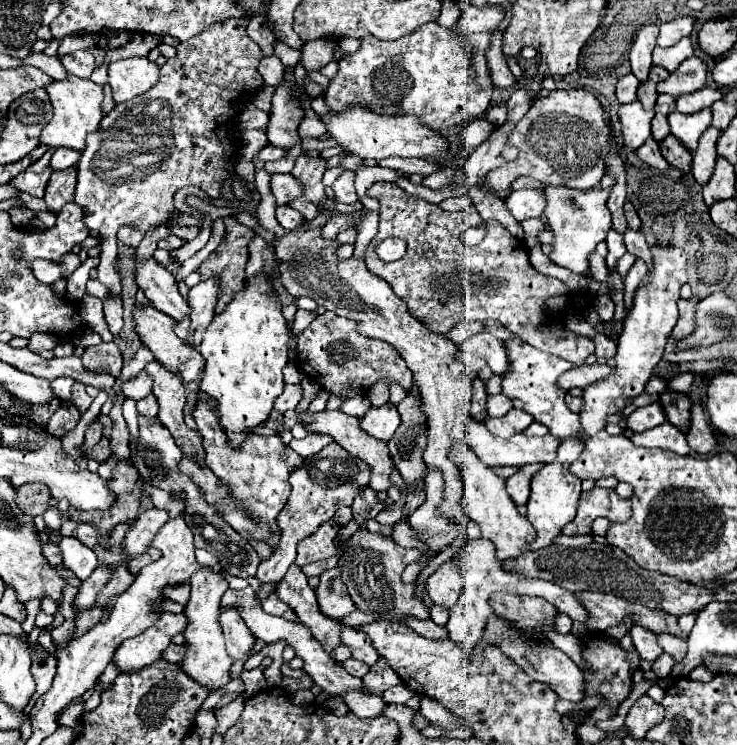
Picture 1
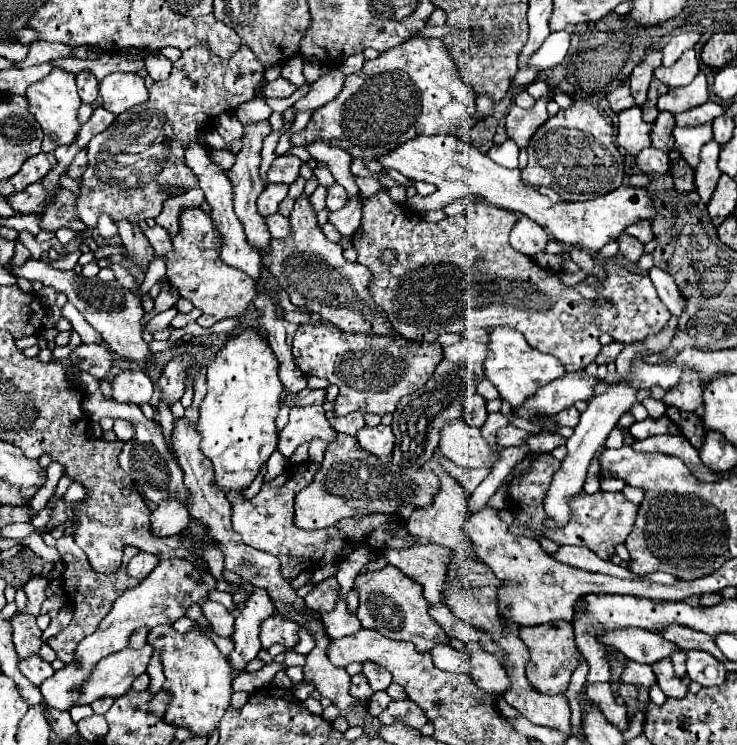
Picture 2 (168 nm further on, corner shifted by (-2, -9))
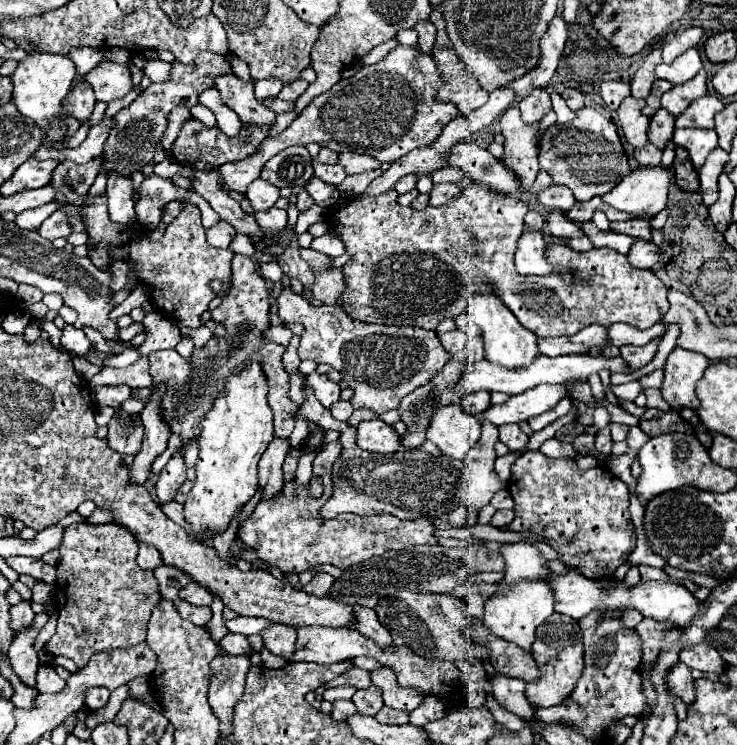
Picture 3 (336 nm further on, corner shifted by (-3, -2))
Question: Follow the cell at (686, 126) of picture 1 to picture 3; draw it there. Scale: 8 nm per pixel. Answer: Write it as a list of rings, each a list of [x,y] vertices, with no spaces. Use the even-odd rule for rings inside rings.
[[[675,129],[673,143],[685,147],[689,151],[691,163],[699,169],[709,151],[717,147],[717,133],[713,129]]]

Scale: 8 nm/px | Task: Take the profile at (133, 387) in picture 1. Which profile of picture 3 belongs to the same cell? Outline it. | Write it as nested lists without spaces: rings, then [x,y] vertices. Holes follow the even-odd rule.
[[[139,357],[133,365],[125,369],[113,369],[113,367],[103,367],[93,379],[95,385],[127,385],[131,389],[145,389],[151,387],[151,375],[149,375],[149,359]]]

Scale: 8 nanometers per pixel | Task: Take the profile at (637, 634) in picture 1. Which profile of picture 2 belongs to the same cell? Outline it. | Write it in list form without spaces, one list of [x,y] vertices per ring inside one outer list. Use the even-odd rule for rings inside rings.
[[[664,658],[656,664],[652,664],[652,670],[658,676],[658,686],[668,698],[684,698],[688,692],[688,686],[676,676],[670,658]]]

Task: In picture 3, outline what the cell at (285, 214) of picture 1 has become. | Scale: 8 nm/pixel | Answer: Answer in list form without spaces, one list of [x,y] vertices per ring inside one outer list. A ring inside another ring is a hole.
[[[271,207],[267,211],[253,213],[253,215],[255,215],[259,227],[263,227],[263,231],[267,231],[267,233],[275,233],[287,225],[287,211],[285,209]]]

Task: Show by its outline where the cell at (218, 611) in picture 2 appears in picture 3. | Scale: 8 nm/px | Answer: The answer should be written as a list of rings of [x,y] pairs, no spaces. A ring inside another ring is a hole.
[[[197,583],[183,589],[183,599],[187,599],[191,605],[199,605],[199,607],[205,607],[205,605],[213,603],[213,595],[205,587],[201,587]]]

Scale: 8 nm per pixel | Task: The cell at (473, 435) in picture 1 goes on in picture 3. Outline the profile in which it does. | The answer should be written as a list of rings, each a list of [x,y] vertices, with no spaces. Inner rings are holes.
[[[457,403],[449,407],[439,407],[431,415],[427,429],[427,439],[435,443],[443,455],[465,461],[471,447],[481,437],[481,423],[475,415],[467,415]]]

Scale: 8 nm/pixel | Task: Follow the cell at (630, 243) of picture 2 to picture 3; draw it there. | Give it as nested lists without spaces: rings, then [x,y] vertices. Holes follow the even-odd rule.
[[[637,239],[631,245],[631,251],[627,257],[629,257],[629,263],[639,269],[653,269],[663,259],[661,249],[657,245],[653,245],[651,241],[643,241],[643,239]]]

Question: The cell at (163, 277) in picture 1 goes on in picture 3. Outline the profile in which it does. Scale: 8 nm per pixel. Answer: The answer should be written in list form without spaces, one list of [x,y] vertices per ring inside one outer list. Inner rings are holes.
[[[107,175],[107,203],[109,203],[109,219],[121,225],[135,225],[135,205],[133,205],[133,181],[123,179],[123,175]]]

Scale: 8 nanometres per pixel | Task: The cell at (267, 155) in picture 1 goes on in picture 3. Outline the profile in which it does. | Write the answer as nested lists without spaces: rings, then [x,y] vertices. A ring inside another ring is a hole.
[[[303,145],[287,147],[273,159],[269,159],[261,171],[261,179],[283,187],[297,187],[305,185],[313,175],[311,155]]]

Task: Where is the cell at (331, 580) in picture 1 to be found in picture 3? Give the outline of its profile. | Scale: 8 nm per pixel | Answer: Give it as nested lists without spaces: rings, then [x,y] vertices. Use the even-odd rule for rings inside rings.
[[[317,573],[307,585],[303,585],[303,591],[309,593],[309,595],[317,595],[317,597],[325,597],[327,591],[331,589],[333,585],[333,577],[327,575],[327,573]]]

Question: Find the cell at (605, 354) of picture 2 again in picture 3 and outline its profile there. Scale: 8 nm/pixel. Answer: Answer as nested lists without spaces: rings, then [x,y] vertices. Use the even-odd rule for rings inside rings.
[[[589,325],[571,337],[539,339],[539,351],[547,357],[559,357],[569,353],[595,353],[609,347],[607,327]]]

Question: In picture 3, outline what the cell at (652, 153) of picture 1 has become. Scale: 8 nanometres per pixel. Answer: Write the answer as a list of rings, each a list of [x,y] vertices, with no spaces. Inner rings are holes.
[[[645,145],[641,149],[635,149],[635,159],[639,165],[659,165],[661,163],[661,155],[663,151],[657,149],[655,145]]]

